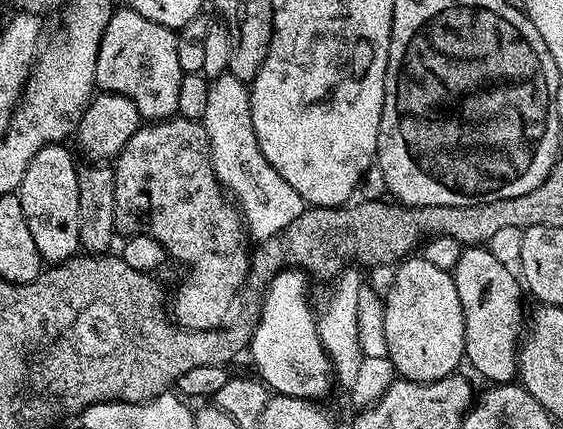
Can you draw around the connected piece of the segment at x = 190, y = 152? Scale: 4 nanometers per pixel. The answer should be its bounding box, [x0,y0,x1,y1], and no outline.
[114,117,251,331]

